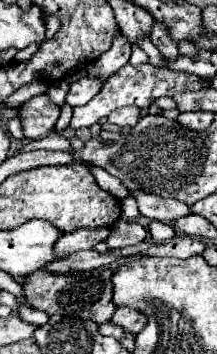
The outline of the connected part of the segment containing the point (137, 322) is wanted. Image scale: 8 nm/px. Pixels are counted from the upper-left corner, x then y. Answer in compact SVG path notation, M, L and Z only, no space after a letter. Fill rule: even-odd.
M118 307L112 317L112 323L124 327L132 335L138 335L146 327L146 317L144 317L144 313L136 313L136 309Z

